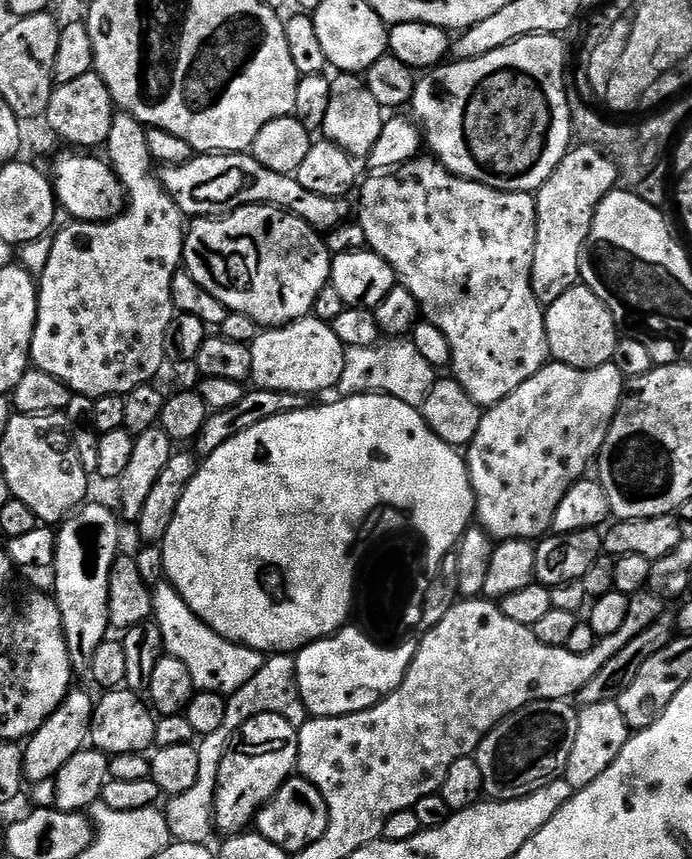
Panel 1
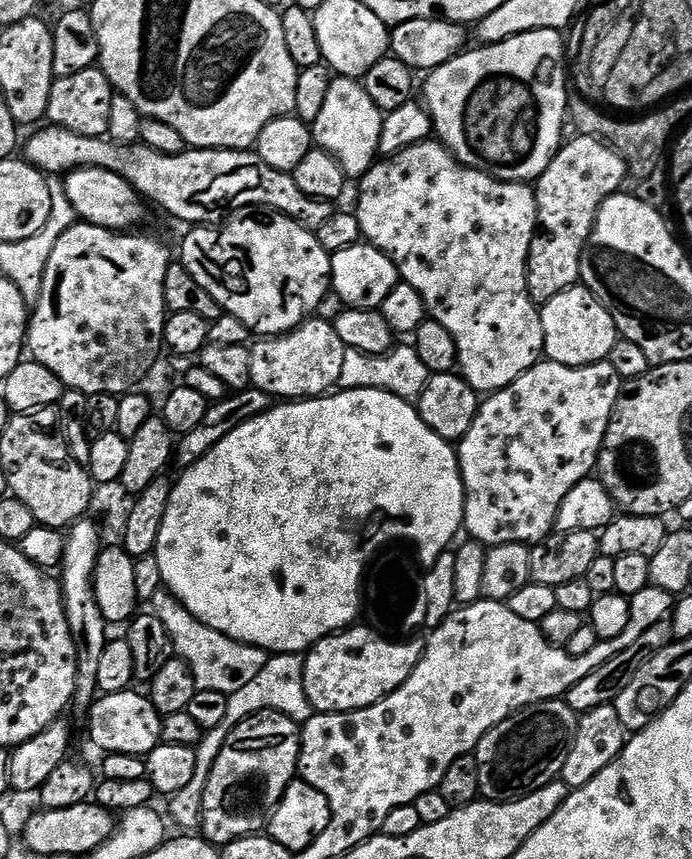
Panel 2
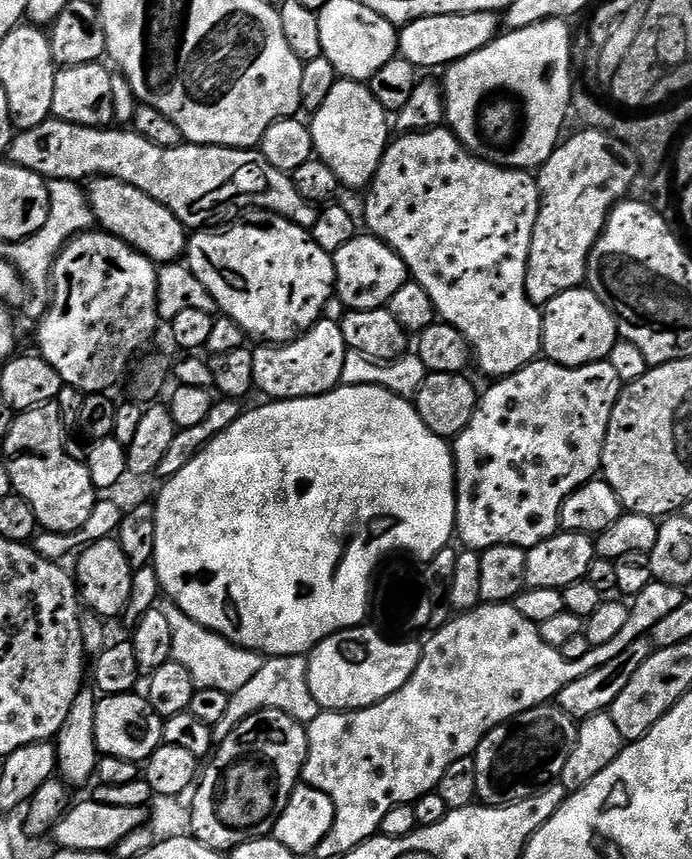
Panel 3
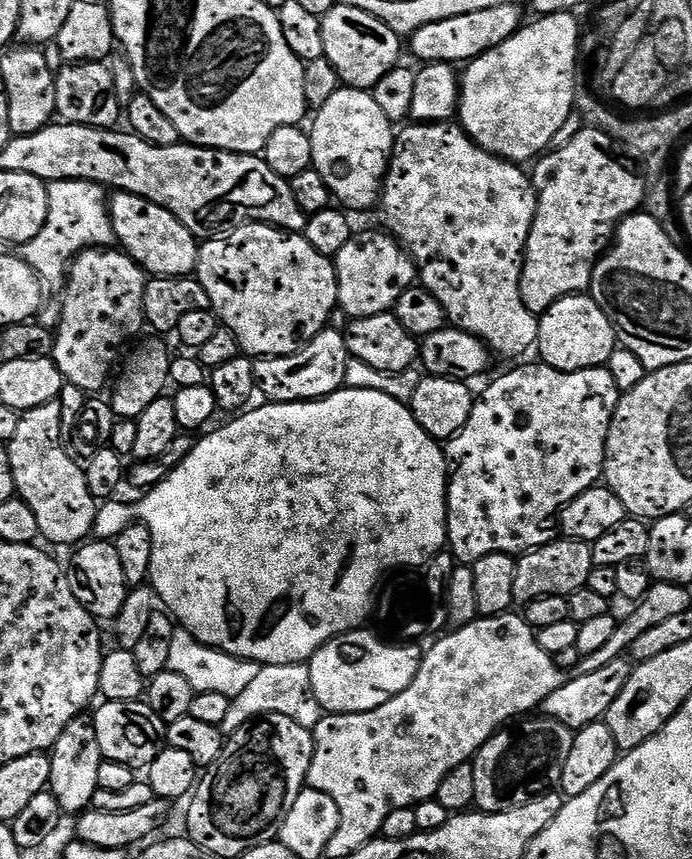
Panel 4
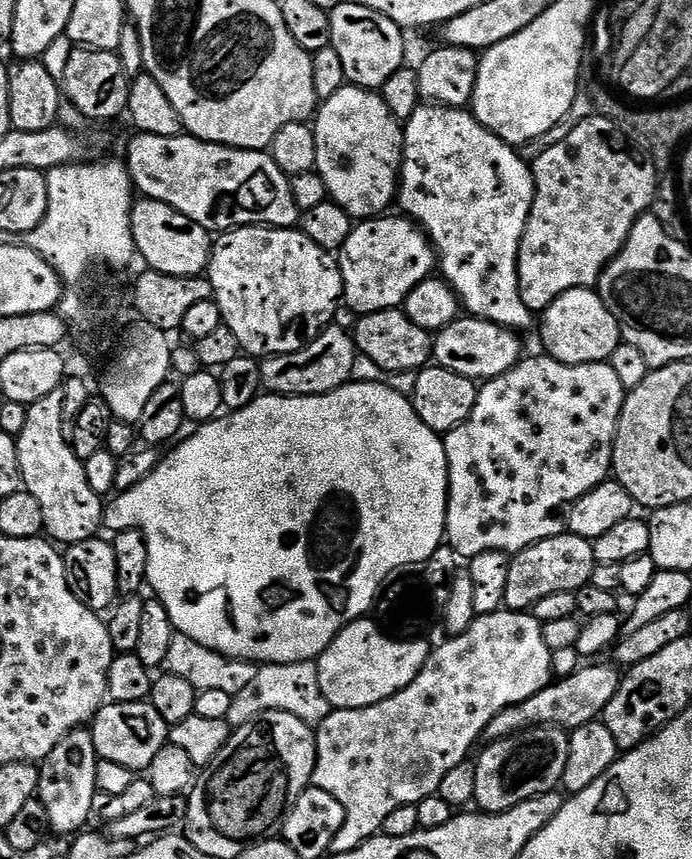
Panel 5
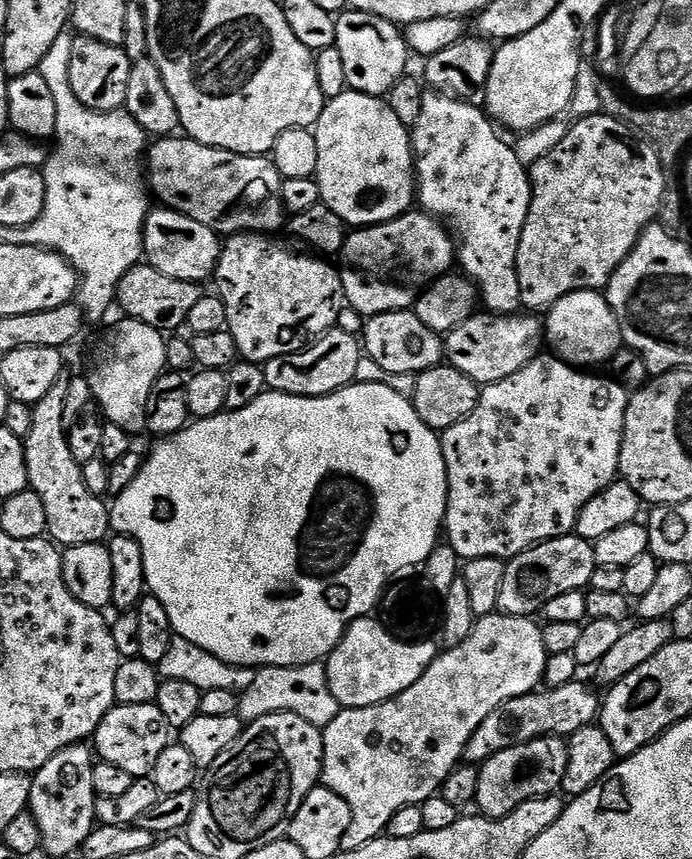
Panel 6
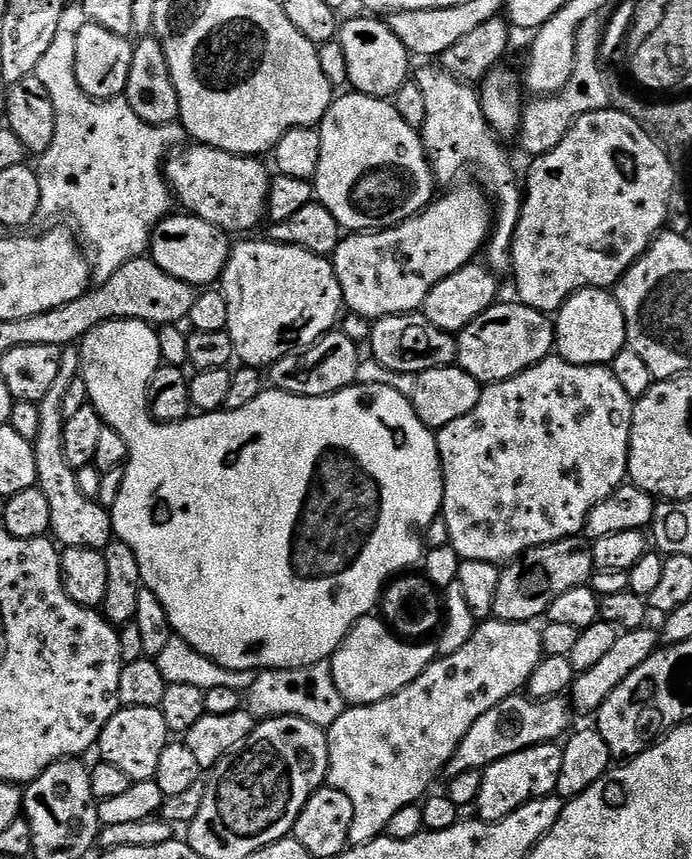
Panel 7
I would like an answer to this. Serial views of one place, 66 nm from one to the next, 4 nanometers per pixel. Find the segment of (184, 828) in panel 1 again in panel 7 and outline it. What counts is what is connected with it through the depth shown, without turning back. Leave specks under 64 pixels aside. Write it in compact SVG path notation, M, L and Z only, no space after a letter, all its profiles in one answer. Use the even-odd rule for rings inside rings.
M328 660L305 668L269 668L261 671L256 681L246 689L246 711L256 717L257 721L271 720L273 716L297 716L327 730L334 722L338 722L338 718L342 718L345 707L346 701L342 698L342 694L338 694L338 686L334 686L334 674Z

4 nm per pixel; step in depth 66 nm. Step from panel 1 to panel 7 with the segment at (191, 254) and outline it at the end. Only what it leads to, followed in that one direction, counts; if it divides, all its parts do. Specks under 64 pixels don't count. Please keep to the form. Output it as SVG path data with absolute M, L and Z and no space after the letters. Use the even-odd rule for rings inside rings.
M252 238L241 239L244 241L229 251L218 288L230 310L227 332L234 342L235 359L249 368L267 370L297 345L308 348L333 331L345 307L344 295L329 257L276 244L271 238L248 239Z

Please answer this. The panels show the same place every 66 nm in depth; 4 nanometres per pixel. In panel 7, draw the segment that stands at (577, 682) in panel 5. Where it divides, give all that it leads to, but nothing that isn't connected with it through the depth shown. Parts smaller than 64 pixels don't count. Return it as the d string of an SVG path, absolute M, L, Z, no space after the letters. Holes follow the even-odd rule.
M517 694L506 698L498 702L498 706L486 710L486 714L482 714L482 718L478 718L478 722L470 726L466 738L462 738L458 750L450 758L447 775L453 777L466 774L466 770L483 772L494 762L510 758L510 754L518 754L518 750L559 741L569 731L568 723L571 722L572 716L574 717L573 709L564 696L533 700L527 695Z

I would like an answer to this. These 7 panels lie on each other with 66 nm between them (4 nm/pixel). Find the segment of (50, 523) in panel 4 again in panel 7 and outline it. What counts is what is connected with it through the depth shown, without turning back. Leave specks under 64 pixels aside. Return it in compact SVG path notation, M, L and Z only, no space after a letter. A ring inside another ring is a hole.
M69 346L63 349L60 353L58 378L54 378L50 390L46 390L46 394L38 401L42 418L42 427L38 430L38 438L34 442L40 475L38 487L42 494L46 494L46 502L50 502L51 535L57 545L64 548L103 550L114 538L112 513L97 501L86 498L86 494L82 494L82 489L78 487L76 469L70 466L70 462L66 462L66 454L62 450L62 430L65 421L62 402L66 402L66 394L81 372L80 348Z

